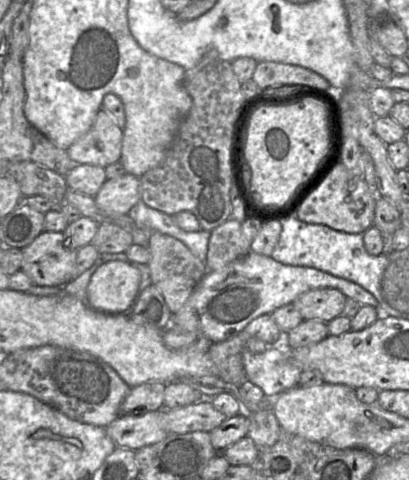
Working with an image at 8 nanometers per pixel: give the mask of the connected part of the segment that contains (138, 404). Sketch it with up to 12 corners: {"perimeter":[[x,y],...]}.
{"perimeter":[[148,382],[130,389],[119,416],[163,409],[166,384]]}

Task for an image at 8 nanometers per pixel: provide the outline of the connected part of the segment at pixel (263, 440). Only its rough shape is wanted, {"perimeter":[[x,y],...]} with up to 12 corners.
{"perimeter":[[272,410],[249,415],[248,436],[262,450],[281,439]]}

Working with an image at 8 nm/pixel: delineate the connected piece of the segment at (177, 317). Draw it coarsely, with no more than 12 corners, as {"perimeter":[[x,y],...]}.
{"perimeter":[[249,251],[208,271],[171,326],[212,343],[301,294],[358,284]]}

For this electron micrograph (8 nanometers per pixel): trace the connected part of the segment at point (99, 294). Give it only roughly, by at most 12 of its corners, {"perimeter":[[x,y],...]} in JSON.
{"perimeter":[[130,263],[100,265],[87,304],[109,313],[133,309],[141,274]]}

